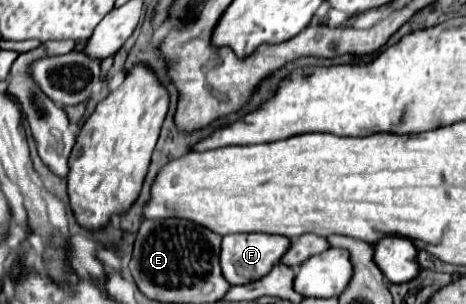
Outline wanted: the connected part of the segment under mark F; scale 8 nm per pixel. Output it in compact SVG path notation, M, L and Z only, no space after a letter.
M247 233L247 235L225 235L221 245L221 269L225 279L231 285L245 285L265 277L273 265L285 255L291 239L281 235L265 235L265 233Z

